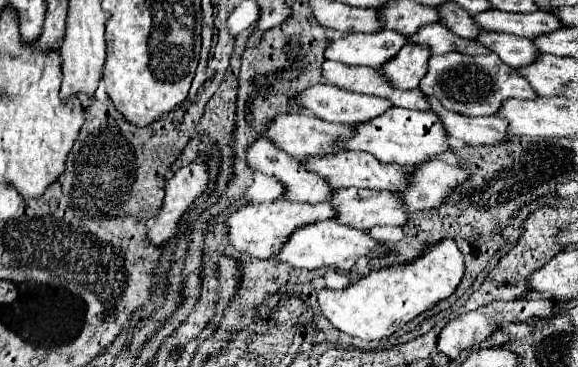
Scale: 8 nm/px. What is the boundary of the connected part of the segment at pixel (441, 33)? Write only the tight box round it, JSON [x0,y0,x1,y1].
[408,23,488,55]

